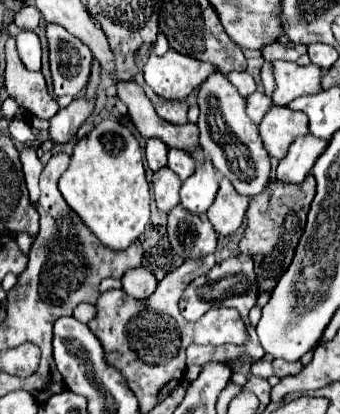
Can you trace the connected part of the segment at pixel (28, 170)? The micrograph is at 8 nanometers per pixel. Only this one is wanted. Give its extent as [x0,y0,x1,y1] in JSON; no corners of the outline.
[21,151,43,203]

